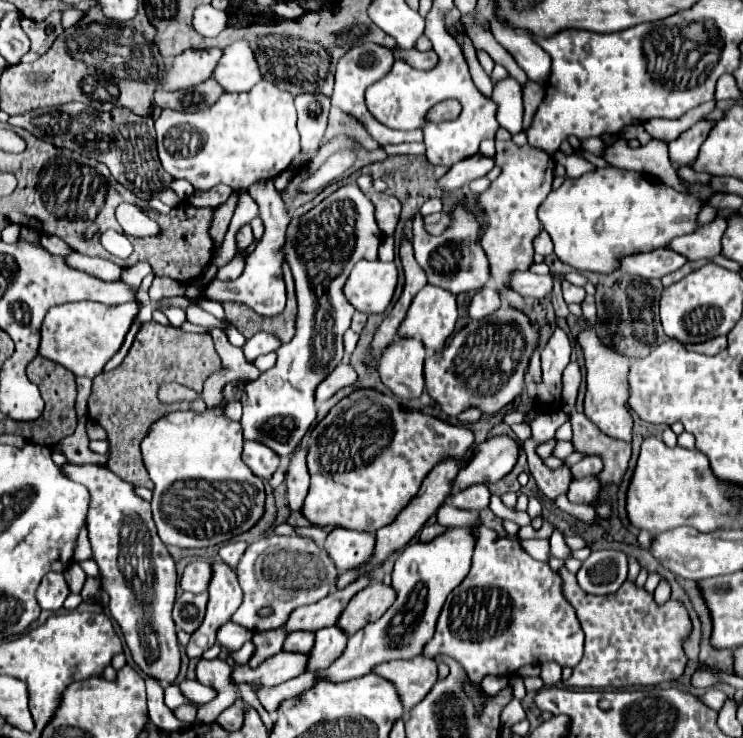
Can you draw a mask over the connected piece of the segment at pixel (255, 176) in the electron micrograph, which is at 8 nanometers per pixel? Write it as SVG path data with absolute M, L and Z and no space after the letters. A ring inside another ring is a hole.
M258 82L248 92L222 94L216 104L194 114L164 110L156 120L156 134L162 168L174 178L186 178L196 190L216 184L250 188L252 182L272 180L300 152L294 96L270 82Z

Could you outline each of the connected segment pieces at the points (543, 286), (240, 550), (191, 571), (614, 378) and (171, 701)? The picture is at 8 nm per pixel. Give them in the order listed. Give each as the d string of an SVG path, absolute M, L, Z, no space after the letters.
M530 270L510 274L510 290L522 294L522 298L542 298L548 296L552 290L550 276L538 276Z
M226 542L222 548L220 548L220 552L218 552L218 556L228 564L228 566L232 566L232 568L236 568L236 564L238 564L238 560L240 560L240 556L244 554L244 550L246 550L246 542Z
M192 560L182 572L178 584L184 592L200 594L200 592L206 592L210 576L212 576L212 566L208 560Z
M586 326L578 334L578 344L586 362L586 398L584 398L584 414L608 436L630 442L632 438L632 416L626 410L628 402L628 368L630 358L626 354L618 354L608 346L602 346L594 326Z
M170 686L164 690L164 704L170 708L170 710L176 710L180 704L186 704L186 698L182 698L178 686Z

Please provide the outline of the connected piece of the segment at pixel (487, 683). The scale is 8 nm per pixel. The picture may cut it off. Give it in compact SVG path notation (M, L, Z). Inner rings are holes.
M486 676L482 680L482 690L490 696L496 696L498 692L502 692L506 686L508 686L508 678L506 676Z

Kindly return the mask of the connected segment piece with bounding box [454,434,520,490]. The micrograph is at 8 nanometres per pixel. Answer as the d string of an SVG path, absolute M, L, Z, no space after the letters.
M506 436L488 438L474 449L474 454L464 464L454 480L454 490L464 490L472 484L494 484L504 478L516 464L520 444Z

